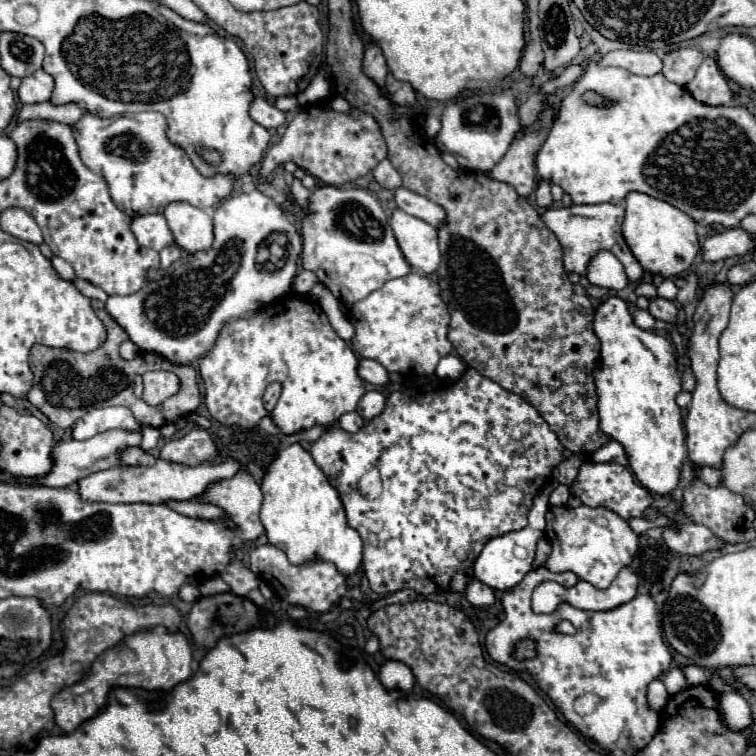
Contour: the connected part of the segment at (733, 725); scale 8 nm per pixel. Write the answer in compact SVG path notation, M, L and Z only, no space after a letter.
M715 691L715 697L719 701L719 713L723 723L731 731L747 731L753 727L753 713L749 703L733 691Z

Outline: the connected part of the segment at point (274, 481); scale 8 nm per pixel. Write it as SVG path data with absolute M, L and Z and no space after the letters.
M299 443L279 447L275 461L269 465L263 477L261 491L261 523L265 527L267 541L285 551L293 565L305 565L321 559L333 563L343 575L357 573L363 561L361 537L347 525L339 493L335 493L335 489L329 485L309 451L305 451Z

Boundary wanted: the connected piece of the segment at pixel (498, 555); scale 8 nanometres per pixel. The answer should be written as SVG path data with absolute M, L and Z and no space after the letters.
M555 479L553 483L549 483L547 487L543 487L537 493L537 497L533 499L529 525L525 529L515 531L515 533L505 533L503 537L495 537L495 539L487 541L487 545L483 547L483 553L475 561L475 577L481 583L485 583L485 585L489 585L491 589L497 589L497 591L507 591L507 589L515 587L531 571L537 539L543 537L543 533L545 533L545 511L549 507L549 495L557 485L559 485L559 481Z

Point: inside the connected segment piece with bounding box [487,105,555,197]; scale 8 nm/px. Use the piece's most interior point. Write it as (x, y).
(517, 168)

